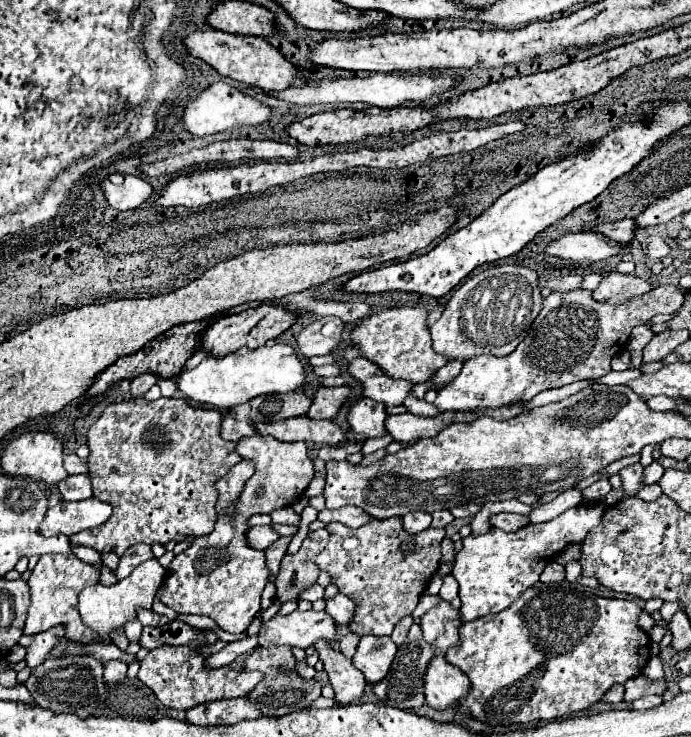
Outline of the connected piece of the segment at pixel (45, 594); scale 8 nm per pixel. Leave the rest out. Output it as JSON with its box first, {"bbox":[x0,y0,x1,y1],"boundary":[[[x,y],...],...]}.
{"bbox":[24,554,98,644],"boundary":[[[44,554],[40,556],[36,568],[32,570],[32,576],[28,578],[30,586],[30,608],[28,608],[28,618],[26,618],[26,630],[24,634],[38,634],[44,632],[52,626],[64,624],[66,626],[66,636],[76,642],[86,644],[86,626],[82,626],[80,614],[78,614],[78,592],[90,584],[98,582],[98,570],[92,564],[86,564],[82,560],[66,558],[62,554]]]}

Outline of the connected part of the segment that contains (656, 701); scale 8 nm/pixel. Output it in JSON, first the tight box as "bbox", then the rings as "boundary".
{"bbox":[632,696,662,710],"boundary":[[[644,696],[644,698],[638,698],[632,702],[634,710],[648,710],[648,708],[654,708],[660,704],[662,704],[662,696]]]}

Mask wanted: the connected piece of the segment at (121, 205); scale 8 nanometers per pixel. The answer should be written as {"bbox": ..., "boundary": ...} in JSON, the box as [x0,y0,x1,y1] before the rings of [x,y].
{"bbox":[102,174,154,210],"boundary":[[[112,174],[102,180],[102,188],[106,192],[108,204],[116,210],[136,210],[148,202],[154,192],[146,180],[130,174]]]}

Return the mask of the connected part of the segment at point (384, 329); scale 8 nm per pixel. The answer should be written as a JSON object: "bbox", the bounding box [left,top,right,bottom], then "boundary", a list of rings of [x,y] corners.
{"bbox":[350,308,448,384],"boundary":[[[390,308],[370,318],[364,318],[350,334],[354,346],[358,346],[364,358],[376,362],[388,376],[404,378],[414,384],[426,382],[434,376],[438,368],[442,368],[448,358],[442,358],[432,350],[430,332],[426,328],[426,310],[422,308]]]}

